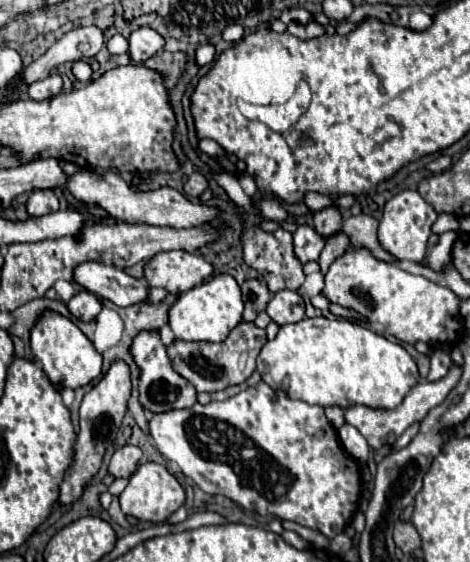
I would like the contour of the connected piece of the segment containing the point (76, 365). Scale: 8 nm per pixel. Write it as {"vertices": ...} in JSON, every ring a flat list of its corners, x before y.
{"vertices":[[44,310,38,324,30,330,30,348,32,354,42,362,44,374,54,384,62,384,64,388,80,388,92,382,102,372,102,356,96,352,92,342,82,334,82,330,66,316]]}

